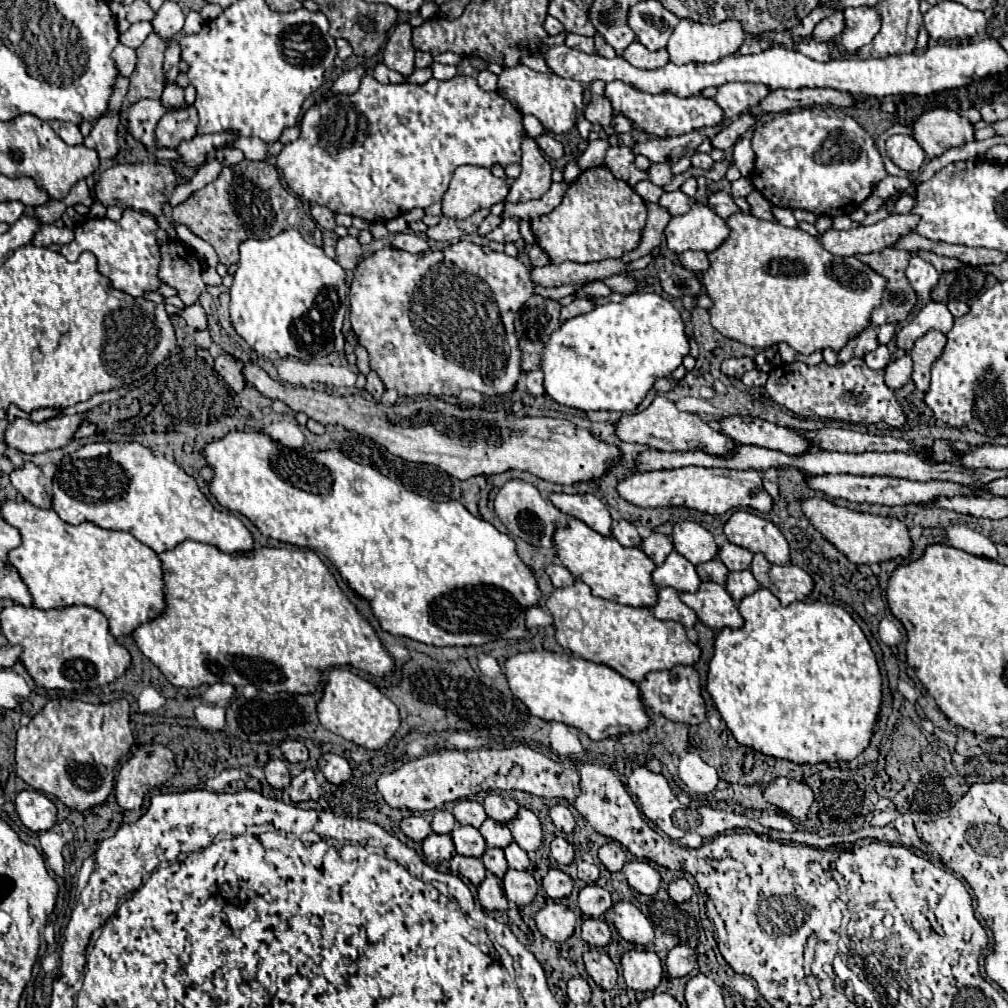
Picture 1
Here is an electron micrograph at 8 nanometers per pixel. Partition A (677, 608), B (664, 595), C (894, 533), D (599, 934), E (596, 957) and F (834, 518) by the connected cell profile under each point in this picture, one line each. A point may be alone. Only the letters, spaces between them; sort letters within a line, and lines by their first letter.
A B
C F
D
E

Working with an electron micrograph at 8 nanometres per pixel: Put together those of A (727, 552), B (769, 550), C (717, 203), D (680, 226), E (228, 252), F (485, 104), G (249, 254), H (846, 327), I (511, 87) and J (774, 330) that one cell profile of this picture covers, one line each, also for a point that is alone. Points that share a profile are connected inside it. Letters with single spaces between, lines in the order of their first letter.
A
B
C
D
E
F
G
H J
I

